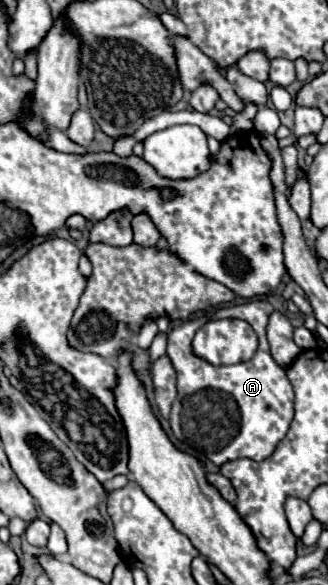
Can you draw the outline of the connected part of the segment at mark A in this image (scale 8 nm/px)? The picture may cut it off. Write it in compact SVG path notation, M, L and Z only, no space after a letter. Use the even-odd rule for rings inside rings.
M251 300L239 306L219 308L211 320L239 318L251 324L259 338L259 348L255 356L241 364L213 366L193 352L193 336L205 326L207 316L185 322L167 338L167 356L177 372L177 398L171 408L171 430L177 440L195 446L203 456L207 456L215 466L223 466L229 460L249 458L265 460L273 454L277 444L285 438L289 424L293 420L293 388L287 380L287 372L271 358L269 344L265 338L267 320L273 308L269 302ZM229 448L231 452L225 452Z

